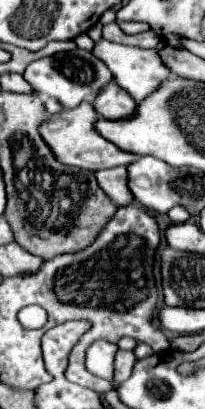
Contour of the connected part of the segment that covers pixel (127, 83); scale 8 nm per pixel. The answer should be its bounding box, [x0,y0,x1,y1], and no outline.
[92,36,178,100]

